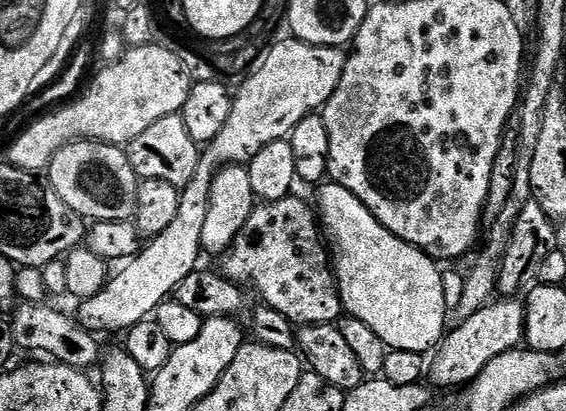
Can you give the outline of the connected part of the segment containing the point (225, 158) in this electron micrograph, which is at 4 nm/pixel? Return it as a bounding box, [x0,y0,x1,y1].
[75,37,346,333]

